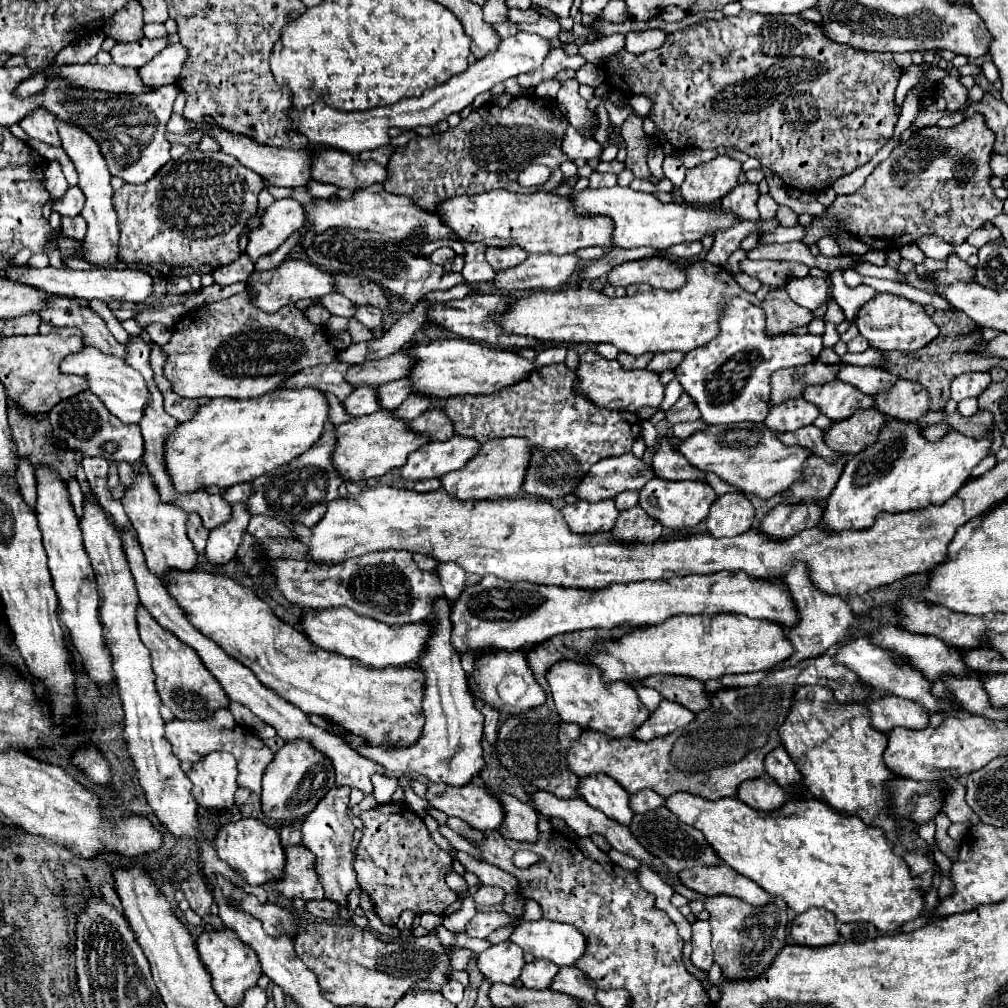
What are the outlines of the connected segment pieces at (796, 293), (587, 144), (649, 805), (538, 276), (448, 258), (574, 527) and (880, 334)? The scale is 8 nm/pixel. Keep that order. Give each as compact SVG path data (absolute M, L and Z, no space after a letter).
M806 276L806 278L798 278L798 280L796 278L788 280L786 292L798 306L804 306L812 312L816 308L820 308L822 304L828 304L832 300L830 288L828 288L824 278Z
M568 126L562 136L562 148L560 148L570 160L592 160L602 154L600 144L594 138L584 138L576 132L574 126Z
M648 788L630 794L630 810L634 814L644 814L644 812L658 808L658 806L664 806L664 798L660 798L656 792L652 792Z
M530 254L522 264L494 276L498 290L554 290L578 268L574 254Z
M448 246L438 248L436 252L432 252L432 254L430 254L430 260L432 260L434 264L440 264L440 266L444 266L446 262L452 262L454 258L456 258L456 254L454 254L454 250L452 250L452 248L448 248Z
M578 500L576 504L566 504L562 516L574 534L598 534L612 530L618 510L614 500L602 500L596 504Z
M876 294L872 300L868 300L858 310L856 326L860 330L860 336L864 336L870 342L870 346L876 350L912 352L924 348L928 342L932 342L938 336L938 326L934 326L932 318L924 312L924 308L896 294Z

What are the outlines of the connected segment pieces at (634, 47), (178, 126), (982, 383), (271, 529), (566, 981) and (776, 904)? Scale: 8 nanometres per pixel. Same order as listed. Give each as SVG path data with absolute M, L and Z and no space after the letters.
M646 30L646 32L628 32L626 34L626 48L632 54L642 54L648 50L655 50L664 44L666 32L662 30Z
M172 114L170 122L168 122L168 130L170 132L176 132L176 134L188 134L188 130L194 130L194 128L184 120L184 116Z
M972 372L972 374L962 374L956 376L950 388L950 396L954 402L960 402L964 398L978 398L990 384L990 374L988 372Z
M268 516L250 518L250 524L248 524L246 530L258 540L264 540L264 538L290 538L290 532L286 532L286 526L282 522L276 522L274 518L268 518Z
M574 966L560 968L556 978L552 980L552 986L548 988L586 1002L594 1002L594 994L596 994L596 986L592 986L592 982L588 982L588 978L584 978L584 974L580 974L580 970L576 970Z
M712 896L704 900L704 908L710 914L712 926L712 950L714 960L720 964L724 978L742 978L752 980L760 976L772 964L774 956L786 944L786 928L788 928L788 912L782 906L780 898L772 898L770 904L752 906L734 896Z

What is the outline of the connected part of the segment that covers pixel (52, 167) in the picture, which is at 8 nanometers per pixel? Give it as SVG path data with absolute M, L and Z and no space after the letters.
M50 162L48 170L44 172L44 176L46 176L44 184L46 184L46 190L50 192L50 196L56 198L56 200L62 198L66 194L66 190L68 190L68 182L66 182L66 178L62 174L60 164L58 162Z

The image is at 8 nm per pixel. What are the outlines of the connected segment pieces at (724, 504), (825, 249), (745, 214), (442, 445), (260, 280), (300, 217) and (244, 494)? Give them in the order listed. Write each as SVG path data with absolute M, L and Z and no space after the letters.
M724 494L714 500L710 506L710 514L706 518L708 534L714 538L724 536L738 536L750 530L754 524L754 506L752 502L742 494Z
M822 238L820 244L818 244L818 248L820 248L822 256L838 256L840 254L840 248L838 248L838 244L836 244L834 238Z
M738 184L728 196L722 198L722 210L730 210L732 214L736 214L738 222L750 220L750 222L758 222L760 214L758 214L758 186L756 184Z
M452 436L446 442L428 442L424 446L420 446L420 450L416 450L414 454L408 456L406 464L400 468L400 476L404 480L424 480L424 478L442 478L448 472L460 470L480 448L480 442L472 442L472 438L460 438L460 436Z
M288 258L274 270L250 274L250 278L246 280L246 288L250 290L252 306L256 306L258 310L264 310L264 312L276 312L290 302L298 302L304 298L314 300L324 294L330 294L334 290L334 278L330 276L330 272L320 272L320 268L316 268L314 264L310 264L306 260Z
M292 198L276 200L260 220L258 228L248 230L246 254L252 262L272 254L290 234L304 226L304 208Z
M244 484L244 486L232 486L232 488L228 488L228 490L222 494L222 498L224 498L228 504L244 502L244 498L248 498L248 494L250 494L250 488L252 488L252 484Z

